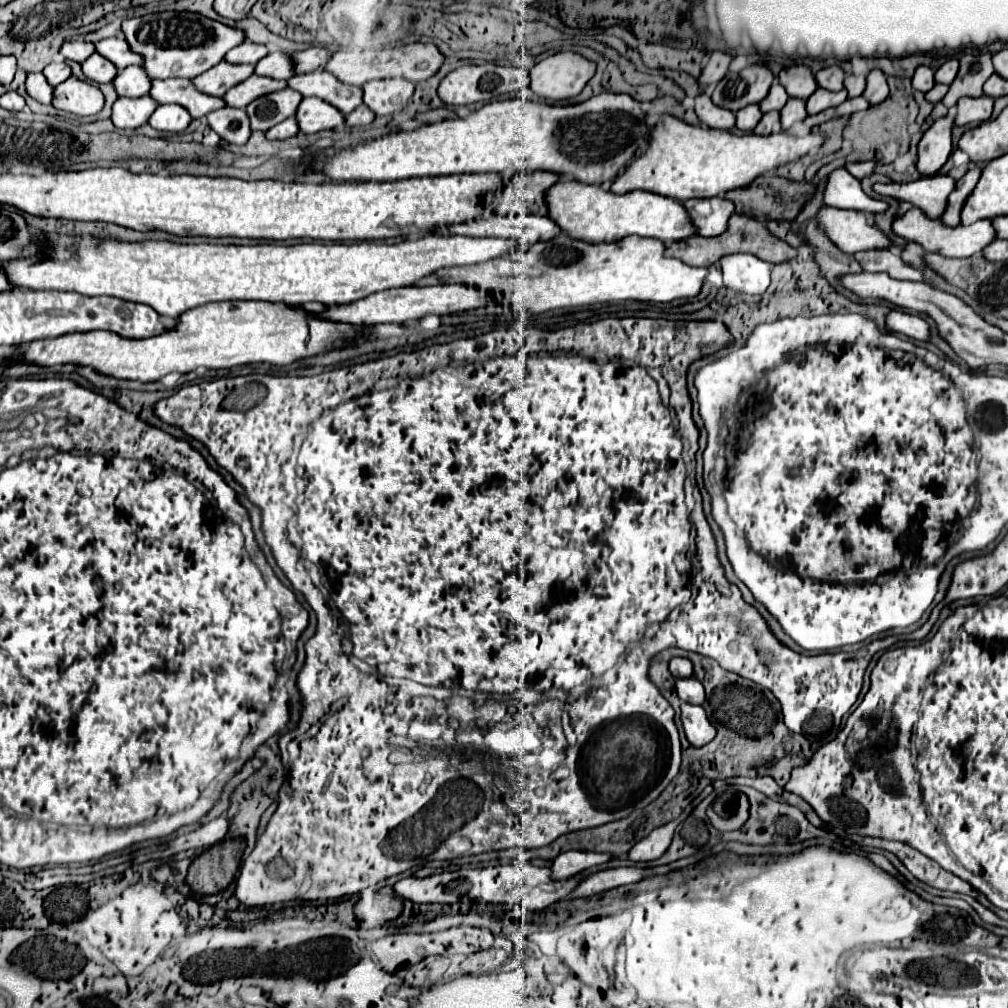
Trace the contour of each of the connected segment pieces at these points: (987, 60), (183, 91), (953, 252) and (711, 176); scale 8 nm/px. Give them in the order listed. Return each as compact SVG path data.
M981 50L979 54L965 54L959 58L961 68L955 78L955 82L949 86L949 92L941 100L947 108L955 106L961 96L971 96L977 98L983 94L983 84L985 80L993 74L993 64L991 64L991 54L987 50Z
M173 78L173 80L151 80L149 96L157 104L179 104L189 110L191 118L203 118L207 112L223 108L225 102L221 98L201 94L191 80Z
M911 208L903 216L897 216L893 220L893 234L905 238L907 242L917 242L919 246L923 246L925 252L939 252L941 256L947 256L947 258L969 258L973 254L979 254L983 246L987 246L993 240L993 226L991 226L991 220L981 220L971 226L949 228L949 226L941 226L941 222L937 220L925 218L921 210Z
M663 114L649 134L647 150L639 158L633 158L625 166L623 174L617 174L611 182L611 192L625 194L633 190L647 190L675 200L723 196L727 190L749 184L765 170L775 170L781 164L799 160L809 150L817 150L821 144L823 136L819 134L791 136L787 132L779 132L769 136L735 136L727 130L691 126L681 118Z

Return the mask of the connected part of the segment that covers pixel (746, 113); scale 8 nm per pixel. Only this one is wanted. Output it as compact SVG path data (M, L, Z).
M751 104L751 106L745 106L743 110L737 112L737 124L735 126L739 130L753 130L759 120L761 120L761 110L757 104Z

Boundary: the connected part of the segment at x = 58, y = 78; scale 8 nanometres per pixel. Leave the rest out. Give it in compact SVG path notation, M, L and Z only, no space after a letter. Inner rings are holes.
M55 60L55 62L51 62L51 64L45 66L43 74L45 74L45 78L47 78L47 82L51 86L57 86L57 84L65 82L71 76L71 68L63 60Z

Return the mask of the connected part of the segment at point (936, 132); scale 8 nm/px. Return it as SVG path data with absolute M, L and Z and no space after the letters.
M953 118L937 120L921 138L917 146L917 170L921 176L933 176L947 162L951 154L951 126Z

